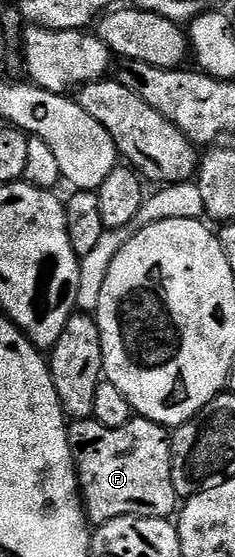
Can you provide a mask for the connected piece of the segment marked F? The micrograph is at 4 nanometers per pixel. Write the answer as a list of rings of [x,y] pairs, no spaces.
[[[91,417],[73,420],[69,429],[74,468],[78,471],[78,490],[82,493],[82,506],[91,524],[101,525],[129,515],[170,519],[179,510],[180,496],[172,481],[172,435],[167,428],[141,417],[133,417],[120,428],[106,428]]]

